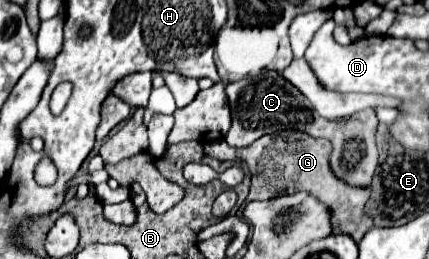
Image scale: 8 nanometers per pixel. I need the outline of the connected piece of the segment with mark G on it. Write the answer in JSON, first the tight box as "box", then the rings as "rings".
{"box":[204,131,372,243],"rings":[[[284,131],[274,137],[264,135],[244,149],[234,149],[224,139],[206,143],[204,149],[214,159],[244,161],[248,165],[252,183],[250,183],[250,193],[246,197],[246,203],[306,191],[314,195],[320,203],[330,207],[334,235],[346,233],[358,243],[366,235],[366,231],[372,227],[372,219],[364,213],[364,203],[370,197],[370,187],[348,187],[346,183],[342,183],[342,179],[334,175],[334,171],[330,171],[332,145],[328,139],[314,139],[302,131]]]}

